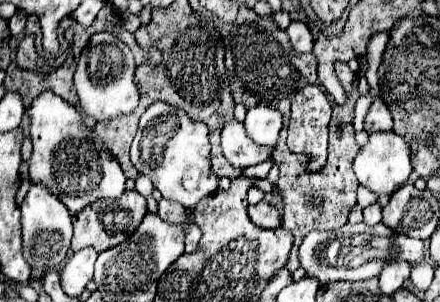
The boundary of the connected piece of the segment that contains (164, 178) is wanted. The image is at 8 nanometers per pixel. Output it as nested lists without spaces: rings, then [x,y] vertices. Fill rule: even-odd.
[[[153,103],[141,117],[139,131],[131,143],[131,163],[147,175],[165,199],[195,207],[199,199],[217,191],[217,177],[211,171],[207,125],[195,123],[181,109],[167,103]]]

